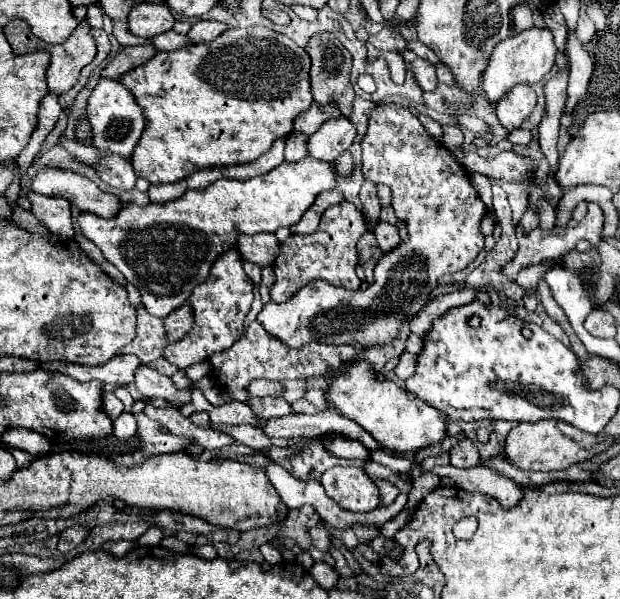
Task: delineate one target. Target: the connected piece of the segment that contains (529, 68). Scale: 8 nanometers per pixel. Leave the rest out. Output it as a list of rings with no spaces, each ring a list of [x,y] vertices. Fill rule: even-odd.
[[[532,28],[532,30],[526,30],[518,36],[506,38],[500,44],[496,44],[496,48],[490,56],[490,64],[484,72],[484,84],[482,84],[488,102],[492,106],[496,106],[498,100],[506,98],[506,92],[510,92],[510,88],[514,88],[516,84],[540,82],[552,70],[554,56],[556,56],[556,46],[554,46],[554,38],[548,28],[544,28],[544,30]]]

